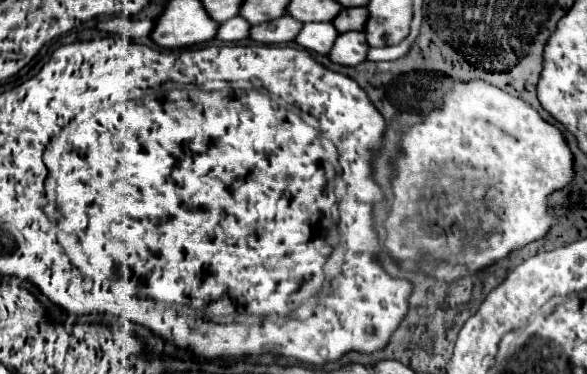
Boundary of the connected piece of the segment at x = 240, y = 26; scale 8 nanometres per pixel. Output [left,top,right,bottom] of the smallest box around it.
[216,17,250,41]

